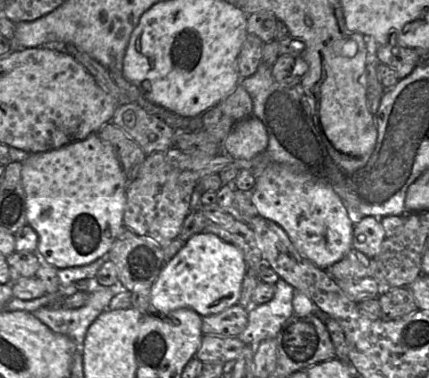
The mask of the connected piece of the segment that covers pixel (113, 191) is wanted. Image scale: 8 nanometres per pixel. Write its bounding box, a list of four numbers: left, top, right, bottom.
[22,133,127,268]

